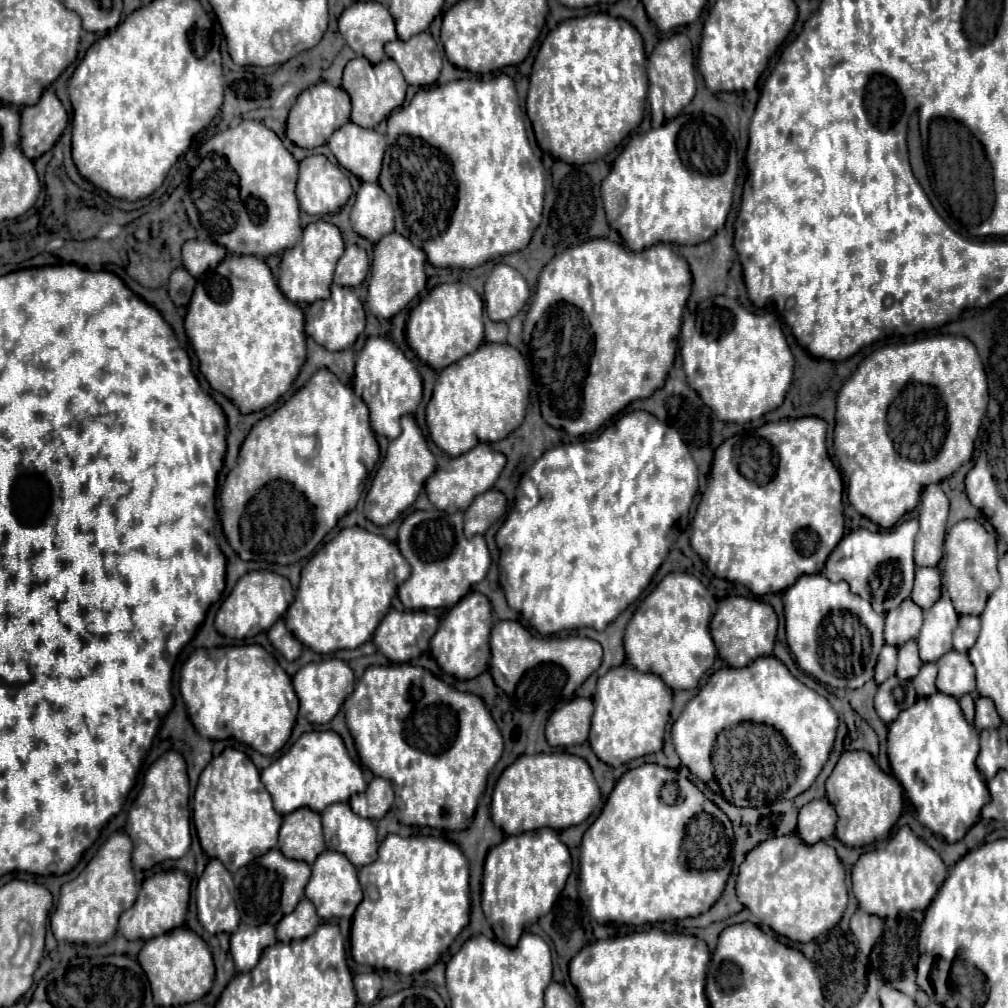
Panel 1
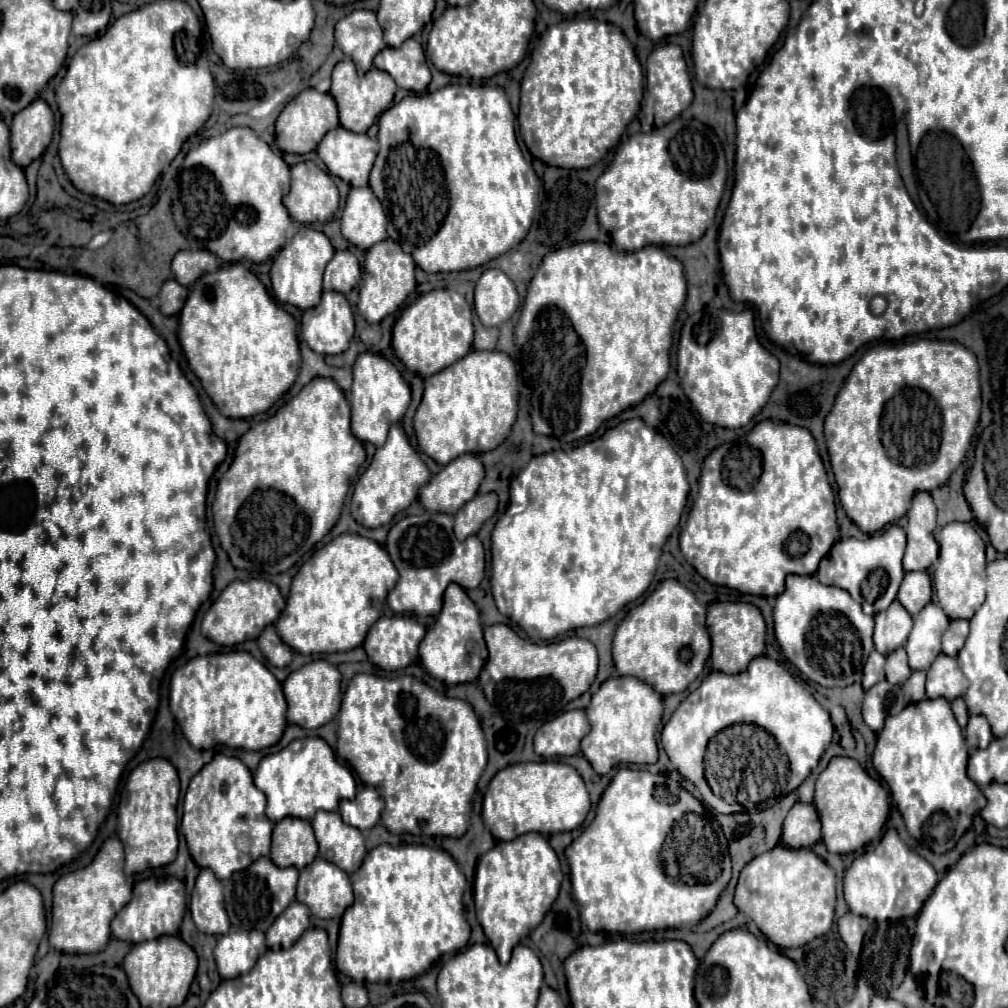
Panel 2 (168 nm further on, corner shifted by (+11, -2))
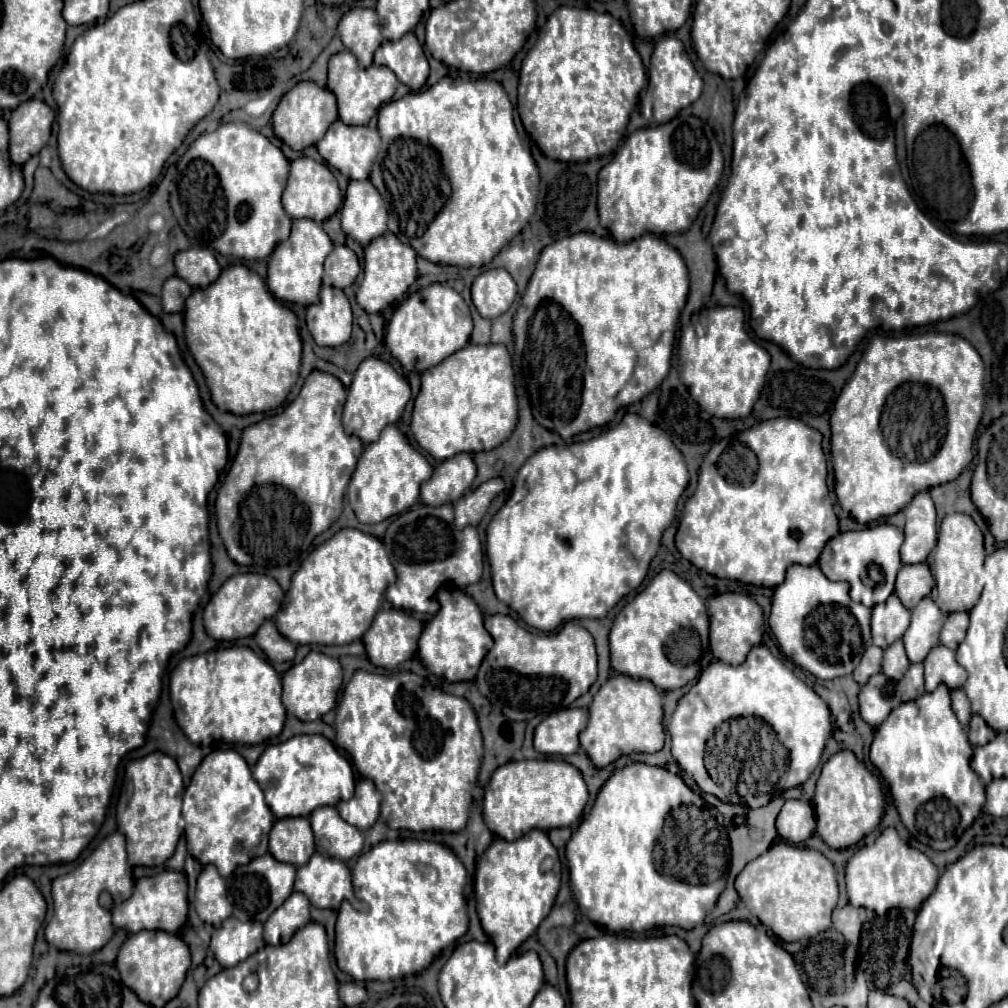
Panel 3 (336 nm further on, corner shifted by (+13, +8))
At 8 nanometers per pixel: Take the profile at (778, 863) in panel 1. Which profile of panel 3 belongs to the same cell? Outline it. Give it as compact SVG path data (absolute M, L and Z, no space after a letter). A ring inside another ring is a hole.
M787 842L773 844L763 856L749 862L737 876L735 888L753 916L761 920L783 942L813 938L831 928L831 912L839 890L833 862L821 852Z

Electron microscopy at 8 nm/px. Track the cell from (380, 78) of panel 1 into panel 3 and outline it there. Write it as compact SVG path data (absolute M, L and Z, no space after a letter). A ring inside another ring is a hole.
M339 52L329 60L329 82L327 88L337 96L339 104L339 120L351 126L363 126L367 124L377 108L385 102L389 102L395 94L395 88L399 86L397 76L383 66L371 66L371 68L361 68L359 62L351 52Z

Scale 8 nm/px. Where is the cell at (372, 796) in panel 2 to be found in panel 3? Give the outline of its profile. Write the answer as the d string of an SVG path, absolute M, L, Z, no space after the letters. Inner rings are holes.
M361 780L355 788L355 796L347 802L339 802L337 810L343 816L343 820L347 820L351 826L359 830L367 830L375 824L379 816L379 804L381 804L381 796L375 784L371 780Z

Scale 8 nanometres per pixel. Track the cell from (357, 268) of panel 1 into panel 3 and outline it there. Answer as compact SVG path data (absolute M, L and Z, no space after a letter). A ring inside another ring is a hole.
M335 246L325 260L325 282L335 288L347 288L355 282L361 266L355 252L347 246Z

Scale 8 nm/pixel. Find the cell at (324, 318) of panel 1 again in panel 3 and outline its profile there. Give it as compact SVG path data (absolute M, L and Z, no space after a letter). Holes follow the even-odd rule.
M323 286L319 304L307 308L307 328L319 346L341 346L351 336L351 304L343 290Z

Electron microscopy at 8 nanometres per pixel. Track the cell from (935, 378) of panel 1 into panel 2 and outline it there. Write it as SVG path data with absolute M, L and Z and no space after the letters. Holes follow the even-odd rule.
M921 338L907 344L877 344L869 348L853 366L825 418L825 442L845 514L863 532L877 532L905 516L915 492L931 492L947 484L951 472L967 454L979 422L979 410L979 366L975 354L963 344Z

